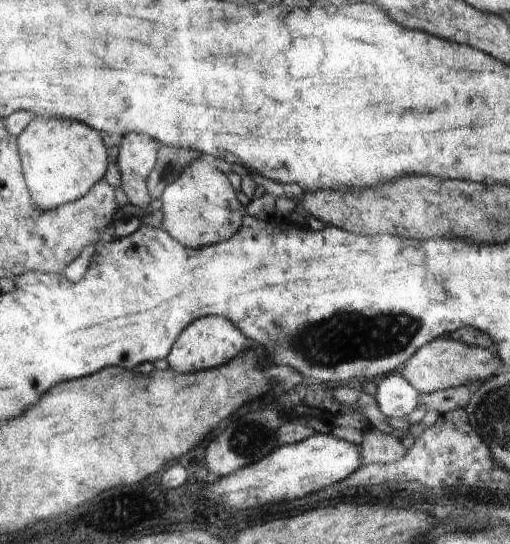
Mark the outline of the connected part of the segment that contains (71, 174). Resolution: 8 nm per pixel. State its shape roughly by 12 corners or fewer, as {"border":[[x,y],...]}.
{"border":[[36,118],[18,138],[46,211],[92,192],[111,170],[98,130]]}

